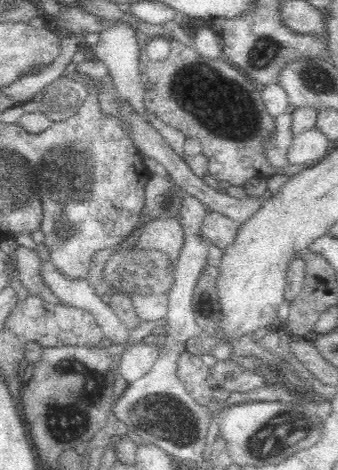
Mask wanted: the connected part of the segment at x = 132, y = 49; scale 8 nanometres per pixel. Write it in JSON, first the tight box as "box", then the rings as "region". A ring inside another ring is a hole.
{"box":[88,22,150,124],"region":[[[120,22],[108,30],[102,30],[96,46],[88,50],[108,66],[108,74],[112,76],[114,86],[118,88],[118,94],[122,96],[122,100],[126,100],[126,104],[130,104],[130,108],[150,124],[150,116],[146,114],[148,108],[144,104],[148,92],[146,92],[146,84],[140,78],[142,72],[140,72],[140,62],[138,62],[138,40],[136,40],[134,30],[128,24]]]}

